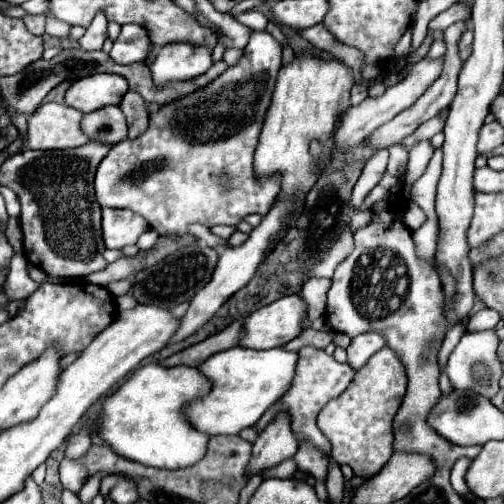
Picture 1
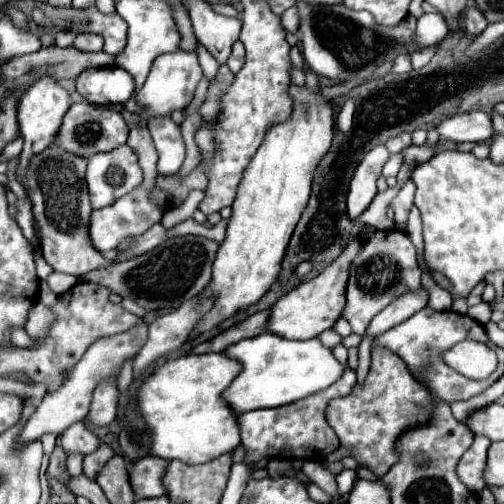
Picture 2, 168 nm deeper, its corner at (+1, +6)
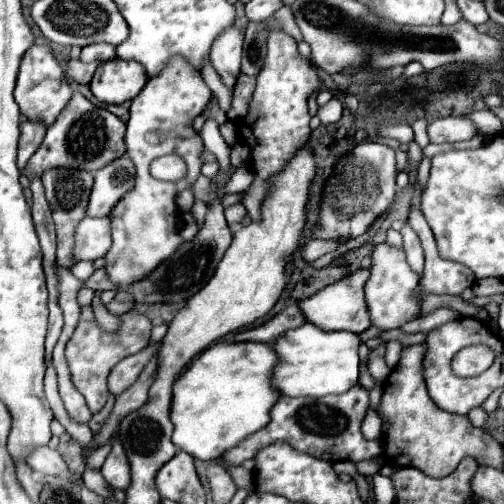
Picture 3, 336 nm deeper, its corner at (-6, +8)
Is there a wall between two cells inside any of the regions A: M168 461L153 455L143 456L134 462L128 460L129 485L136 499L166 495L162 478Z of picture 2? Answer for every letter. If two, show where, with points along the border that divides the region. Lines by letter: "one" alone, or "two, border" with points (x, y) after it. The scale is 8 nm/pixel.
A: one

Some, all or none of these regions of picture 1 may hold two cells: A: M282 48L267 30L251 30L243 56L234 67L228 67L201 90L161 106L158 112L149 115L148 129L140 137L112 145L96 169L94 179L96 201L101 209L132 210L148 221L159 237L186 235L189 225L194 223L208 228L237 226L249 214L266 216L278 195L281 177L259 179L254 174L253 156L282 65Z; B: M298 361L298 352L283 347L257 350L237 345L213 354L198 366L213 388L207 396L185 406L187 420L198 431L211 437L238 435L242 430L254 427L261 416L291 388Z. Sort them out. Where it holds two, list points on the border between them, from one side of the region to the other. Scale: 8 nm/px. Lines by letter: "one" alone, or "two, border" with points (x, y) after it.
A: one
B: one

